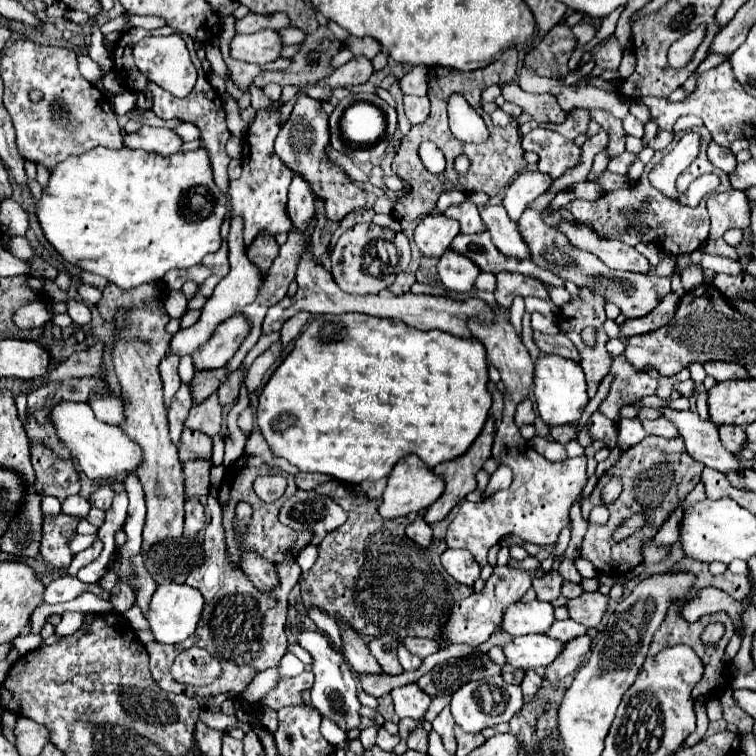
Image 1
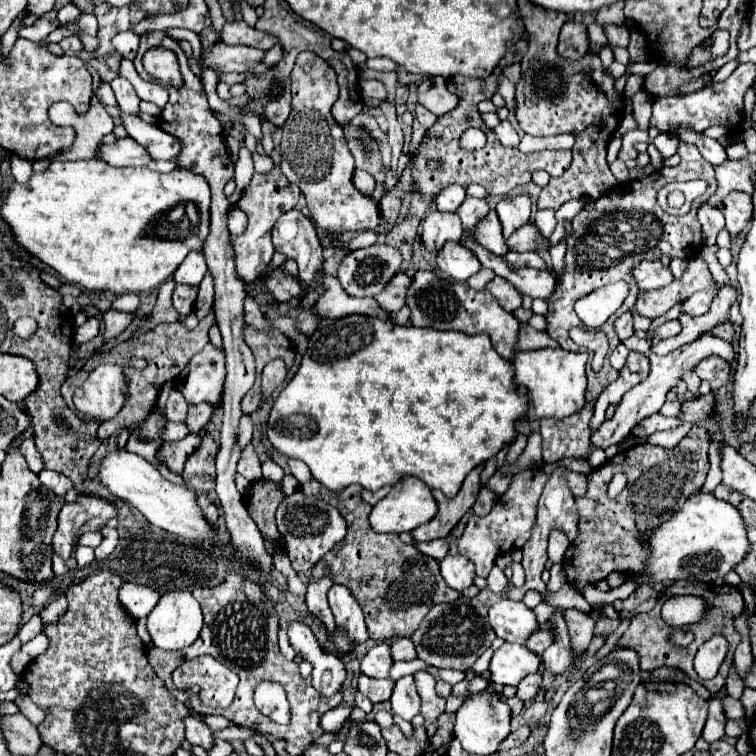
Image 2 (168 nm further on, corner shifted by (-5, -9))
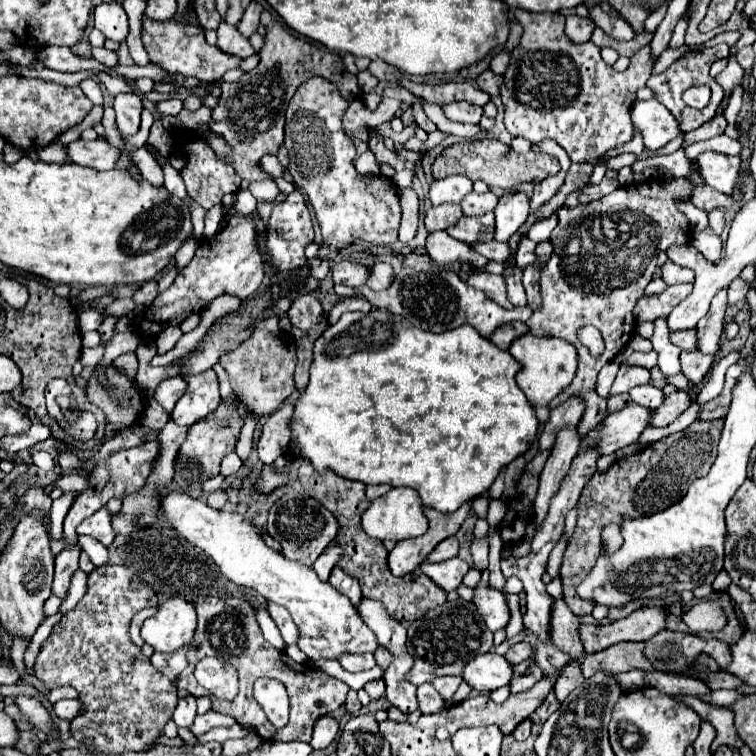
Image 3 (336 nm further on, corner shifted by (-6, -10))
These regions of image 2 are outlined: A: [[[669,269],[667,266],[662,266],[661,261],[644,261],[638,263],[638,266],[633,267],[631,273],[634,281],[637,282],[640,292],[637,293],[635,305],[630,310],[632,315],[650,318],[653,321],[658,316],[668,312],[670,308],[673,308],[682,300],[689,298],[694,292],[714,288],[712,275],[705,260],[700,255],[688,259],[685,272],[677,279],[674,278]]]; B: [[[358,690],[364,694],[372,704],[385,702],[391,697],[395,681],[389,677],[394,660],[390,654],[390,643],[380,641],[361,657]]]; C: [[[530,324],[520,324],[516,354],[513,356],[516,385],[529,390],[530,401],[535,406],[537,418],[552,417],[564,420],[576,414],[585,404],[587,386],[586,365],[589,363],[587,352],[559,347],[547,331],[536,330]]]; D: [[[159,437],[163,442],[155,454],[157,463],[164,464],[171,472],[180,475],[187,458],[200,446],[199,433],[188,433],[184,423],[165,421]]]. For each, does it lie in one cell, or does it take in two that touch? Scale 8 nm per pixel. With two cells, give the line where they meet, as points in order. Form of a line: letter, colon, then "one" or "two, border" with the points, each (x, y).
A: two, border (676, 279), (662, 287), (640, 291)
B: two, border (360, 675), (364, 674), (374, 678), (387, 677)
C: two, border (558, 347), (546, 346), (525, 350), (520, 348), (516, 351)
D: two, border (188, 435), (181, 439), (163, 441)

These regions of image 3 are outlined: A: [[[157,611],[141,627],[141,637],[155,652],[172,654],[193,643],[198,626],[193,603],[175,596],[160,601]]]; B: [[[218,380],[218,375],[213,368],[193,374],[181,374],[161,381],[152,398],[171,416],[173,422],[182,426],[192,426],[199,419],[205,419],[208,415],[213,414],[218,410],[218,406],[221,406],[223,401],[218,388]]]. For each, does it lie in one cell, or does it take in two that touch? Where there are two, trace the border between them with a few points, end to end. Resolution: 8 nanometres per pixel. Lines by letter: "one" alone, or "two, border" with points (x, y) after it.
A: one
B: two, border (179, 376), (184, 379), (186, 388), (171, 410), (171, 415)

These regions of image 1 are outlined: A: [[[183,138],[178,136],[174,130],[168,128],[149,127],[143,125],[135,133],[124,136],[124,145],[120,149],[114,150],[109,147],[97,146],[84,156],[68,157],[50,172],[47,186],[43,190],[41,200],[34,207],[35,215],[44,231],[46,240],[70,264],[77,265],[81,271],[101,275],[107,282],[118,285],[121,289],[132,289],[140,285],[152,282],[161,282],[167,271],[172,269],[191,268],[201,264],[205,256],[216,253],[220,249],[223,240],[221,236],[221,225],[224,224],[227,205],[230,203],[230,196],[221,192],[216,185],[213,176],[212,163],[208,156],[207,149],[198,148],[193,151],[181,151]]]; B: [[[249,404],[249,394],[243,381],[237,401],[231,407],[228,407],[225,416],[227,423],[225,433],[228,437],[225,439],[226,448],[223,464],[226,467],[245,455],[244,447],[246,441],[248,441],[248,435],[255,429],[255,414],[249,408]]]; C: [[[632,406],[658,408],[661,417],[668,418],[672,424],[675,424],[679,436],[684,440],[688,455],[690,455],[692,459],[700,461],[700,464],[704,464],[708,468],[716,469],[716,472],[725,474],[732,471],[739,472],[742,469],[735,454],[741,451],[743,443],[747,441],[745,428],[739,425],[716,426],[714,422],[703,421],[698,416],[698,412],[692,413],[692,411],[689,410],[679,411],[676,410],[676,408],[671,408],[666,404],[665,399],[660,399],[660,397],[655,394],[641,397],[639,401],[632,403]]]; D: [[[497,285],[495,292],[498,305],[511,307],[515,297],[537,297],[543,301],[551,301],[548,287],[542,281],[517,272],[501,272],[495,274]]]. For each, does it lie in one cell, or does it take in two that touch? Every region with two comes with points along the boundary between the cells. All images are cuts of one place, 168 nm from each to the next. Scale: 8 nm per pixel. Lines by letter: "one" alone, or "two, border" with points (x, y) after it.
A: two, border (125, 147), (141, 148), (144, 151), (155, 152), (158, 155), (172, 154), (180, 149)
B: two, border (248, 408), (237, 417), (237, 424), (248, 434)
C: two, border (718, 426), (717, 432), (721, 444), (734, 454)
D: one

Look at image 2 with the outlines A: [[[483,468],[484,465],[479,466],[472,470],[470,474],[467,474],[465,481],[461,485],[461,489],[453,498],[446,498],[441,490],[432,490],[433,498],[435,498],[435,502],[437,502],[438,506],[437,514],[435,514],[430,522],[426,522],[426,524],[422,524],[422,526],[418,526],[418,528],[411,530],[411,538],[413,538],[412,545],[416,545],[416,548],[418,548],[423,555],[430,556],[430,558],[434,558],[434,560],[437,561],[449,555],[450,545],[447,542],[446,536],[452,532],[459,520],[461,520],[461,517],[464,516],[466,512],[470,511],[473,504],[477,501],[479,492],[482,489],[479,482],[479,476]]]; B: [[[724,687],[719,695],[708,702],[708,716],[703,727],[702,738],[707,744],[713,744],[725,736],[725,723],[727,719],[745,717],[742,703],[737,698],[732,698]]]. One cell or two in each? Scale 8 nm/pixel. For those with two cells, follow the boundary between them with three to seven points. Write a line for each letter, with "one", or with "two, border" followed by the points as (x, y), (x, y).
A: two, border (445, 539), (435, 538), (415, 544)
B: two, border (728, 695), (724, 695), (720, 699), (723, 713), (728, 718)

